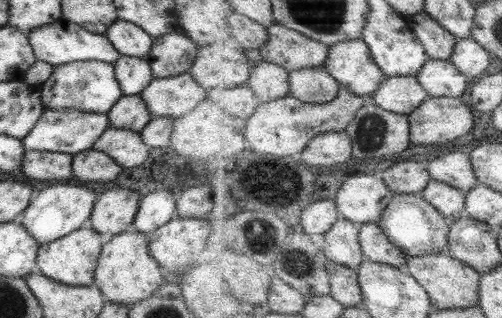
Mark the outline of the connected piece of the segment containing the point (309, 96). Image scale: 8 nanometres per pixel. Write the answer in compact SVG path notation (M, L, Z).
M324 67L292 70L289 81L289 94L312 104L324 104L334 100L342 87Z

